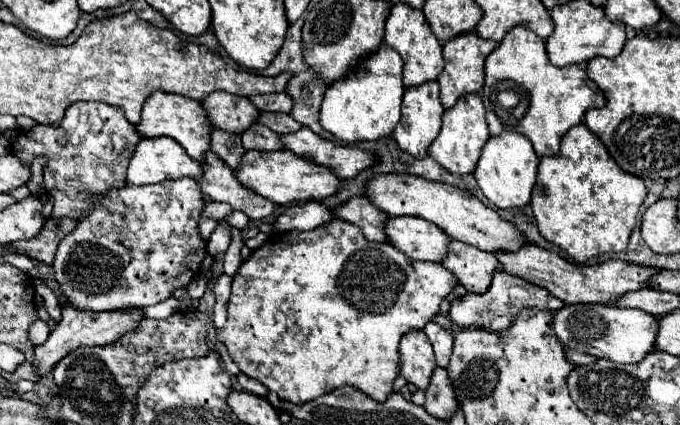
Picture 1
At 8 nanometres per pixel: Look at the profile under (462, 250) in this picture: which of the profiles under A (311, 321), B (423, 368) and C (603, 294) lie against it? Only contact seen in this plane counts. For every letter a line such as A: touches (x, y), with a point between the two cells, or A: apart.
A: touches (450, 271)
B: apart
C: touches (499, 261)

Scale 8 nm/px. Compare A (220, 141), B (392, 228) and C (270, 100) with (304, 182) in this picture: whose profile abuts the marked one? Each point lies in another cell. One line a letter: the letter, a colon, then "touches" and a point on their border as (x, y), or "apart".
A: touches (241, 160)
B: apart
C: apart

